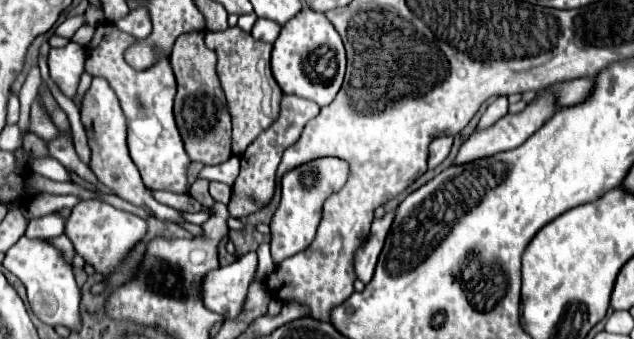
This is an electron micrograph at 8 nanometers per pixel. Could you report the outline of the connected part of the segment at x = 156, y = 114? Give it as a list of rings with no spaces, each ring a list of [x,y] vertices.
[[[103,22],[97,26],[93,40],[87,44],[87,62],[85,68],[91,76],[103,76],[109,80],[121,108],[127,114],[129,122],[129,154],[135,166],[141,172],[143,184],[149,190],[169,190],[175,194],[187,194],[187,170],[189,170],[189,156],[185,152],[179,128],[173,116],[173,98],[177,92],[175,76],[169,66],[169,60],[159,60],[149,70],[137,72],[125,60],[123,52],[129,44],[133,44],[133,36],[117,30],[111,22]]]

